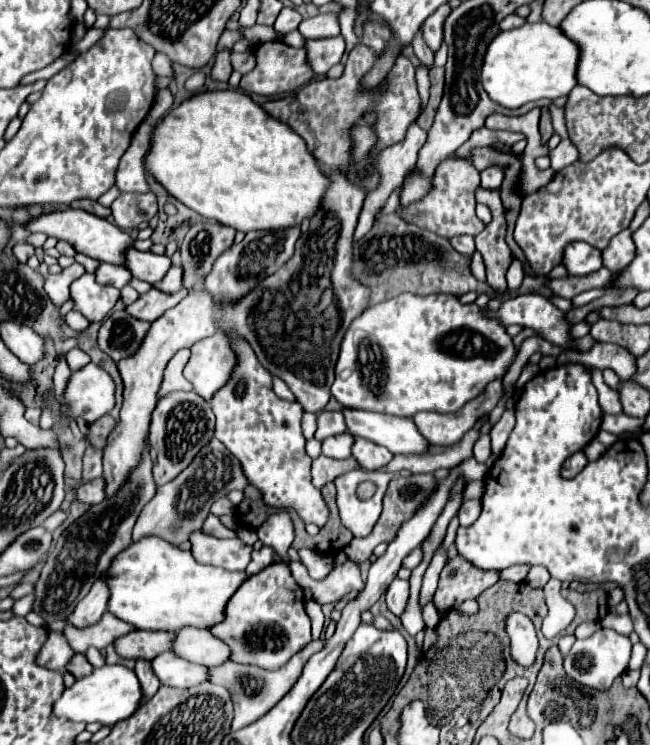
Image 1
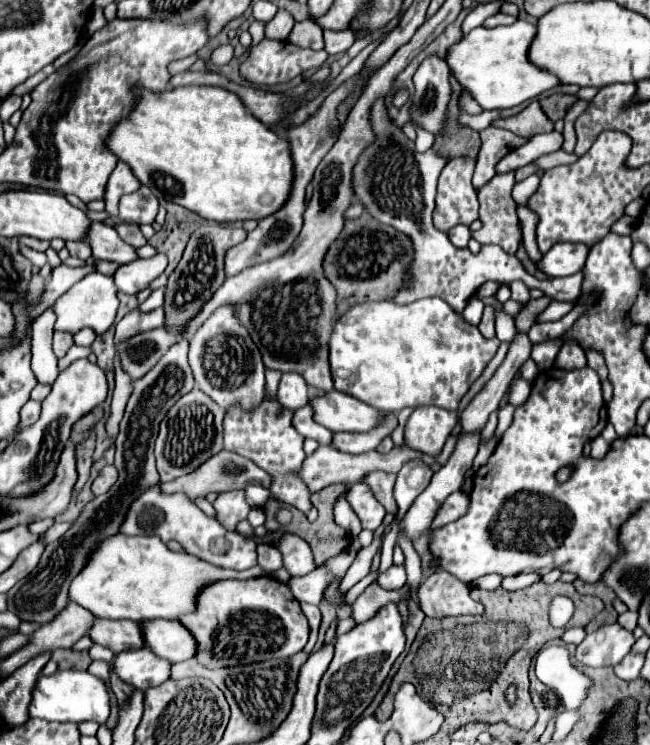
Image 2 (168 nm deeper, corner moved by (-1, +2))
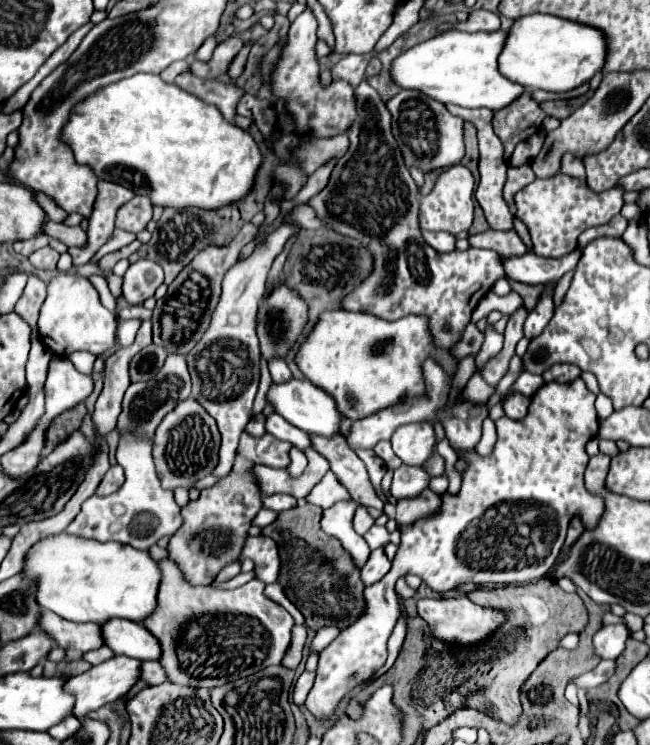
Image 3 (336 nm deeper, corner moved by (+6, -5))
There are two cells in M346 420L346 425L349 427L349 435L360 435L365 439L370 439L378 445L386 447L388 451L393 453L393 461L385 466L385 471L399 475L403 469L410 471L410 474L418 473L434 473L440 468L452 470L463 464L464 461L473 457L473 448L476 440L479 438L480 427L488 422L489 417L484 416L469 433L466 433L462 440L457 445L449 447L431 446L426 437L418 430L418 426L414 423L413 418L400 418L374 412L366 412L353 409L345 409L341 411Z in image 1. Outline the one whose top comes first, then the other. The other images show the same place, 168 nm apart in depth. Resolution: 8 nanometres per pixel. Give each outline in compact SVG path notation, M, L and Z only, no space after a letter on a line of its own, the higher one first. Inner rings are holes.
M353 409L341 411L349 427L349 435L360 435L386 447L393 455L425 456L431 443L418 430L413 418L400 418Z
M484 416L469 433L462 437L457 445L449 447L431 446L425 456L394 455L393 461L390 461L384 469L397 475L402 469L410 471L410 474L434 473L440 468L455 469L458 465L473 457L474 444L479 438L479 429L488 420L489 417Z

